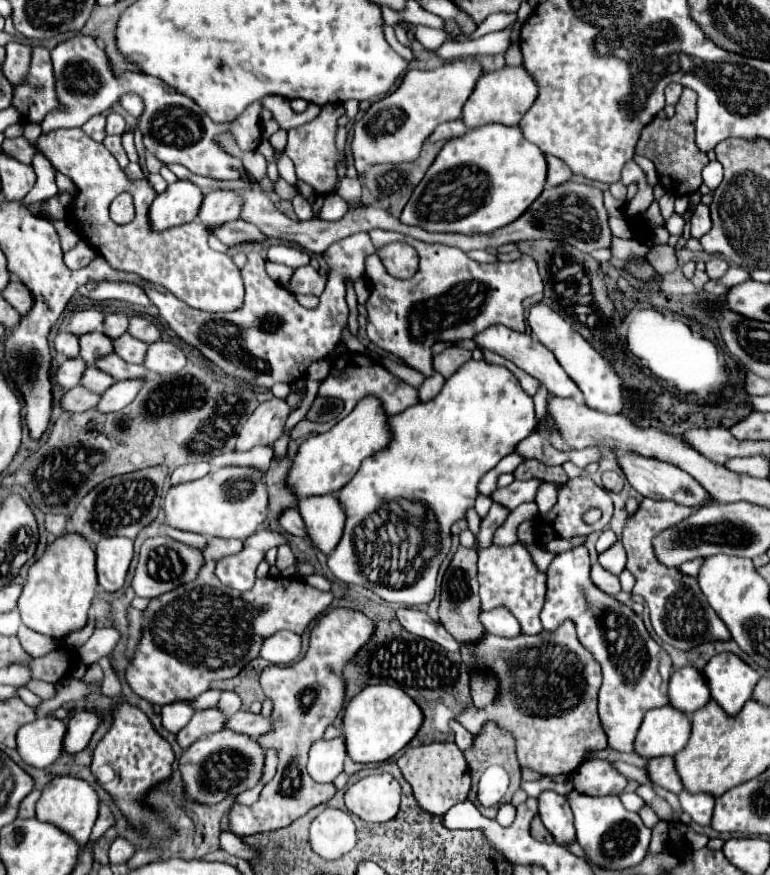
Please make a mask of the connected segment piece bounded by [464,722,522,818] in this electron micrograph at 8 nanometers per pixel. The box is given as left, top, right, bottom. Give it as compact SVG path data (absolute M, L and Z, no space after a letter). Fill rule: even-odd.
M486 722L484 728L482 728L482 732L478 732L478 734L474 736L472 746L470 746L468 750L464 750L464 758L466 758L466 762L468 762L470 776L472 776L472 790L470 790L470 794L468 794L468 800L474 802L476 808L478 808L484 816L496 818L496 812L498 812L496 808L498 808L500 804L504 804L504 802L510 802L510 800L512 800L512 794L520 788L520 782L522 782L522 778L520 778L520 766L518 766L518 760L516 760L516 742L514 742L514 736L512 736L508 730L500 728L496 722ZM492 764L504 766L504 770L510 774L510 788L508 788L508 792L504 794L504 798L500 800L500 804L496 804L494 808L484 808L484 806L478 802L478 798L476 798L476 786L478 786L478 780L480 780L482 772L484 772L488 766L492 766Z

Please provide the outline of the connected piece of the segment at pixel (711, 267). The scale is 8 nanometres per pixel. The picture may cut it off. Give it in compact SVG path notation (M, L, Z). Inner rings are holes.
M712 258L708 264L706 264L706 274L710 276L710 280L720 280L728 270L728 264L720 258Z

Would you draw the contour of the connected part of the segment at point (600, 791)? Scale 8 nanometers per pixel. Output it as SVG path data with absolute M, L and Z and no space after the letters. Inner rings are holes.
M591 759L576 770L572 782L574 782L574 788L580 790L580 794L608 796L608 794L622 794L628 784L628 778L624 778L612 763Z

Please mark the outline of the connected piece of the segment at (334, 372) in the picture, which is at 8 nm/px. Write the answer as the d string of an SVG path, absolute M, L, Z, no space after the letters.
M342 354L338 356L334 362L332 362L332 370L328 374L328 378L322 382L320 386L320 396L336 396L344 402L344 410L338 414L338 418L334 418L334 422L326 422L326 424L316 424L316 422L298 422L292 430L292 438L304 438L312 432L328 432L338 420L342 420L344 416L350 414L350 410L356 406L358 400L362 400L366 394L372 394L372 396L378 396L384 404L384 408L388 410L388 416L394 416L394 414L400 414L402 410L406 410L408 406L414 406L418 402L418 390L408 386L406 382L402 382L400 378L392 376L384 366L380 366L378 362L368 362L366 356L362 354Z

